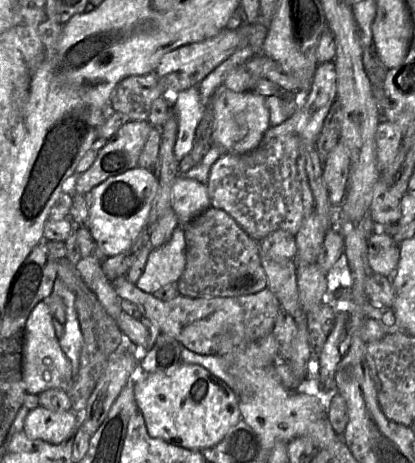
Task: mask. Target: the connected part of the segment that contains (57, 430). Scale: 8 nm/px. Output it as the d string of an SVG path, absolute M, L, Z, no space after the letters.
M39 406L27 414L23 431L31 439L58 445L71 439L79 427L73 410L56 412Z

